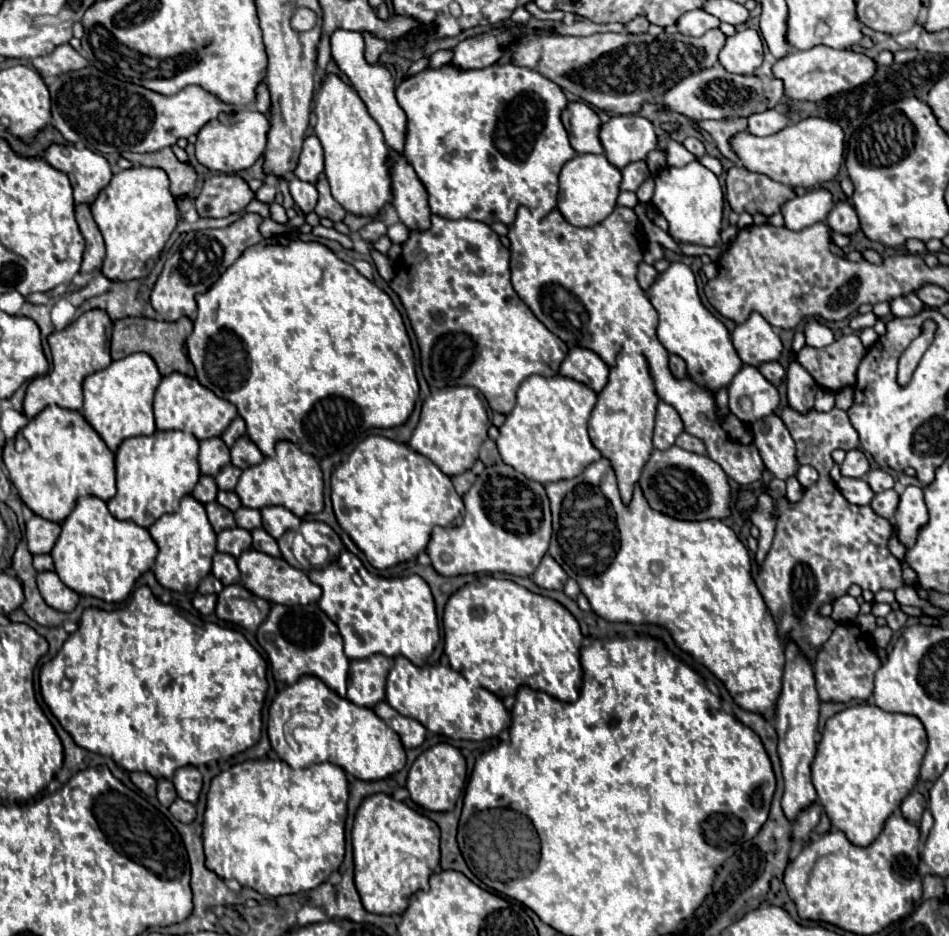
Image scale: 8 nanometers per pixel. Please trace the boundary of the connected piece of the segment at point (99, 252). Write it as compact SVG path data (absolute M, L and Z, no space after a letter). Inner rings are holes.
M87 204L77 206L75 210L75 218L79 224L79 230L85 238L85 254L83 254L83 264L81 264L81 272L83 274L95 274L101 270L103 258L105 258L105 244L103 244L103 236L91 216L91 208Z

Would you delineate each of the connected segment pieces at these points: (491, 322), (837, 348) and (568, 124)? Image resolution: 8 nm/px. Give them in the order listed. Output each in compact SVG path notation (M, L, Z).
M431 216L431 228L425 230L425 232L411 232L409 240L403 244L403 254L401 254L401 260L399 260L399 268L397 268L397 274L395 278L391 280L391 290L401 298L405 310L407 310L407 316L411 320L411 328L415 332L415 338L417 338L417 344L419 344L419 352L421 352L421 372L427 380L427 384L431 388L447 388L447 386L473 386L477 390L481 390L481 394L485 396L485 400L489 402L489 408L493 412L501 412L501 414L509 414L515 406L515 394L517 394L517 388L521 386L521 382L533 374L539 374L539 376L545 376L545 378L551 378L551 376L557 376L559 374L559 366L561 362L565 360L567 356L567 344L563 340L559 340L555 334L551 334L535 316L533 312L529 310L529 306L517 296L517 292L513 290L511 286L511 280L509 280L509 248L505 248L499 240L499 236L491 230L491 226L483 224L483 222L477 222L477 220L447 220L447 218L441 218L441 216Z
M857 334L841 336L827 348L803 346L797 360L821 388L839 392L855 384L857 366L865 356L865 346Z
M584 101L568 102L561 119L569 134L569 142L579 154L603 154L599 142L601 120Z

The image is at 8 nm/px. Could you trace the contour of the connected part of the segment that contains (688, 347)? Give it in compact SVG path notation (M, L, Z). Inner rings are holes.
M671 262L661 276L647 290L647 298L659 314L657 338L667 352L681 356L687 362L687 372L691 378L711 392L729 386L729 380L741 370L741 360L733 348L727 328L717 320L699 300L697 284L691 268L683 262Z

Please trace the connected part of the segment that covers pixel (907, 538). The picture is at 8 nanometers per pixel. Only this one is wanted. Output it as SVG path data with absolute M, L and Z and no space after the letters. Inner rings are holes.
M907 486L901 494L897 512L895 512L895 528L899 542L905 548L911 548L921 532L921 528L927 524L929 514L927 506L923 502L923 490L917 486Z

